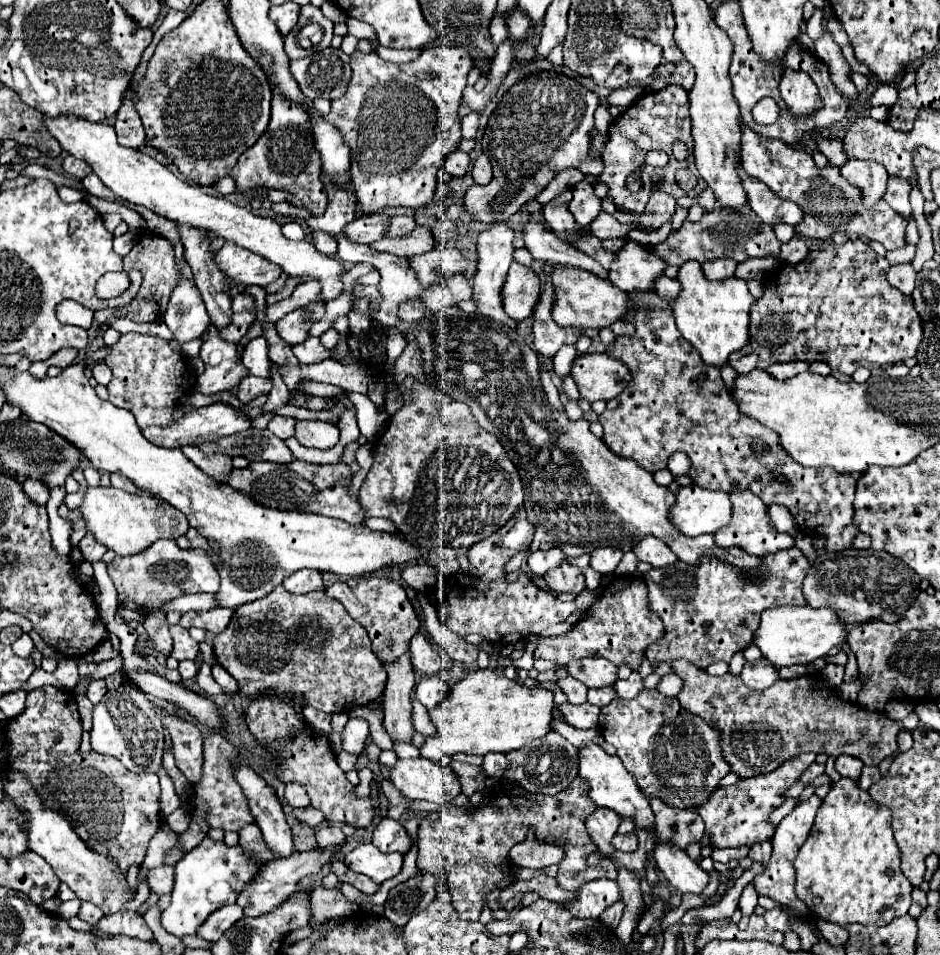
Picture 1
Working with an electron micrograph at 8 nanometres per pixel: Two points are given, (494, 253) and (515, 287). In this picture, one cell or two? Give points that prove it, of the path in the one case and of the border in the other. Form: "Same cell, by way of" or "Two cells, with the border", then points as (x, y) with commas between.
Two cells, with the border (514, 262), (511, 263), (511, 266), (509, 267), (506, 283), (505, 285), (503, 285), (502, 296), (503, 307), (505, 308), (507, 315), (518, 322)

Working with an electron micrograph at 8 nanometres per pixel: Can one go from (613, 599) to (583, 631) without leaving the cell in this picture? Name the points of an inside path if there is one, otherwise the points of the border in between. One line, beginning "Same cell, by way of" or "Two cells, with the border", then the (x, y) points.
Same cell, by way of (590, 623)

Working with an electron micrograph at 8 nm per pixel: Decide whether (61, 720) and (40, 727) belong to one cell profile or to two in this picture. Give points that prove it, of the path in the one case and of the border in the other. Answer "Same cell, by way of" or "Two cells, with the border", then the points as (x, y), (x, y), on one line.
Same cell, by way of (50, 723)

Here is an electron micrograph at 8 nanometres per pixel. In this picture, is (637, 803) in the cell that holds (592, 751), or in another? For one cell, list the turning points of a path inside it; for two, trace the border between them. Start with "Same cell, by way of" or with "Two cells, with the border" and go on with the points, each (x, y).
Same cell, by way of (603, 759)

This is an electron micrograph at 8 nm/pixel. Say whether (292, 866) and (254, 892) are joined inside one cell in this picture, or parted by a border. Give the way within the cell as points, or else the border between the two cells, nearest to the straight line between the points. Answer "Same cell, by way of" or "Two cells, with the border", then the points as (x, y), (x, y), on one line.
Same cell, by way of (278, 880)

